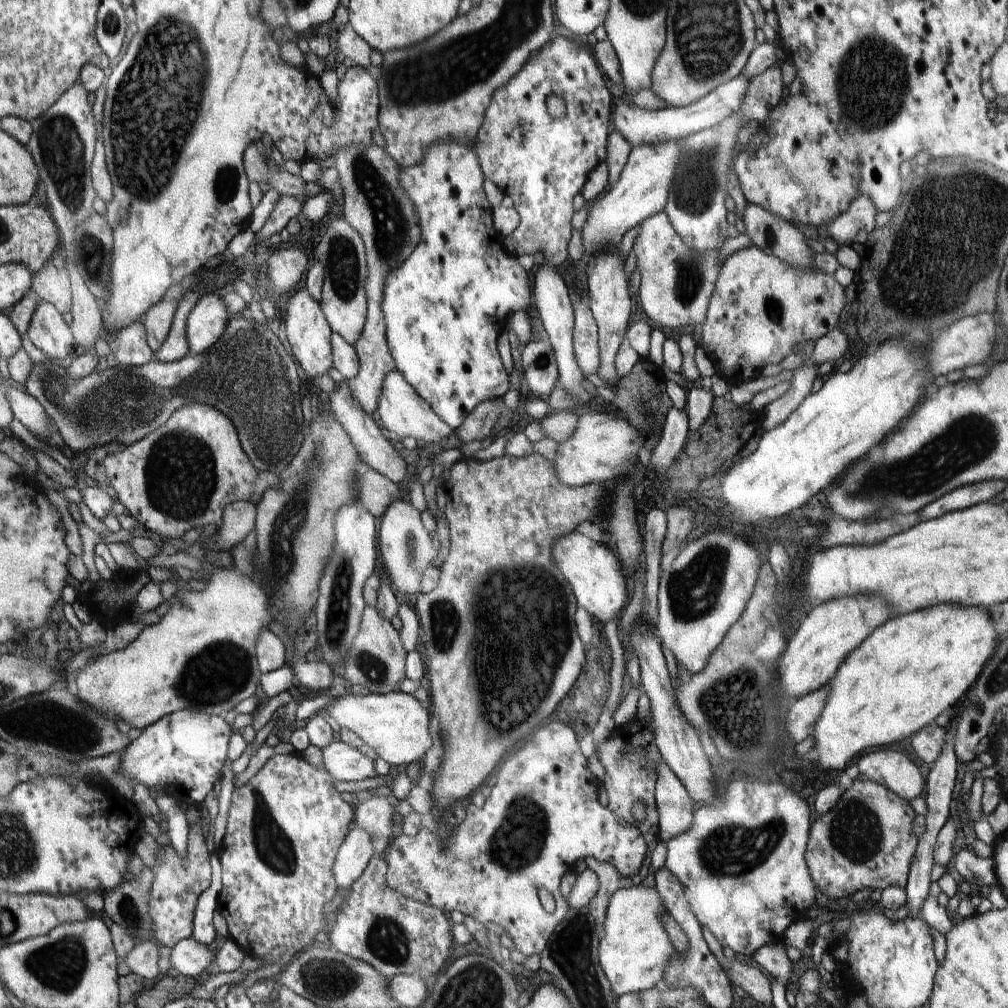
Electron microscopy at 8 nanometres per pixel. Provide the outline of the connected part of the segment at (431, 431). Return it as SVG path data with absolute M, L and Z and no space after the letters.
M392 371L385 376L377 409L384 426L395 438L410 437L426 442L441 442L444 438L455 436L455 430L445 423L434 409L410 386L409 382L398 372Z

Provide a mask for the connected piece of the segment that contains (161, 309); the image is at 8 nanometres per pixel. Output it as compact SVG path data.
M158 301L151 306L142 316L142 323L145 326L147 343L155 355L164 344L168 336L178 301Z

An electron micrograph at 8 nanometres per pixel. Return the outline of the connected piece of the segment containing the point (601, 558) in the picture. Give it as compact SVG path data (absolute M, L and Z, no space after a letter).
M578 531L557 538L551 546L552 556L556 566L570 582L570 586L577 598L578 606L584 608L596 622L617 621L617 613L623 612L627 606L626 578L623 564L618 556L604 544L586 537Z

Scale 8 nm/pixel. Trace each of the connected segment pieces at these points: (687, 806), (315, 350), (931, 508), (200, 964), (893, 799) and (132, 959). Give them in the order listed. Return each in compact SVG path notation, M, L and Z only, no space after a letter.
M662 760L657 766L655 803L659 816L660 840L669 841L693 825L694 806L686 789Z
M316 262L307 270L305 288L300 288L294 296L288 299L286 304L286 334L293 354L300 362L307 378L316 378L316 376L326 375L328 369L333 366L333 356L331 351L332 329L322 314L319 305L321 292L323 289L324 270L320 262Z
M987 480L964 485L946 493L919 510L922 521L940 518L942 515L961 511L996 498L1006 486L1003 480Z
M194 937L182 939L171 951L171 966L187 977L200 976L215 956Z
M863 777L854 779L851 788L843 790L838 804L828 814L813 817L805 859L815 886L832 900L848 898L864 888L872 891L888 887L905 889L918 844L918 837L912 831L912 821L916 815L909 801L889 788Z
M146 941L135 945L132 951L124 959L128 968L134 974L146 979L151 984L160 977L158 970L159 945L154 941Z

